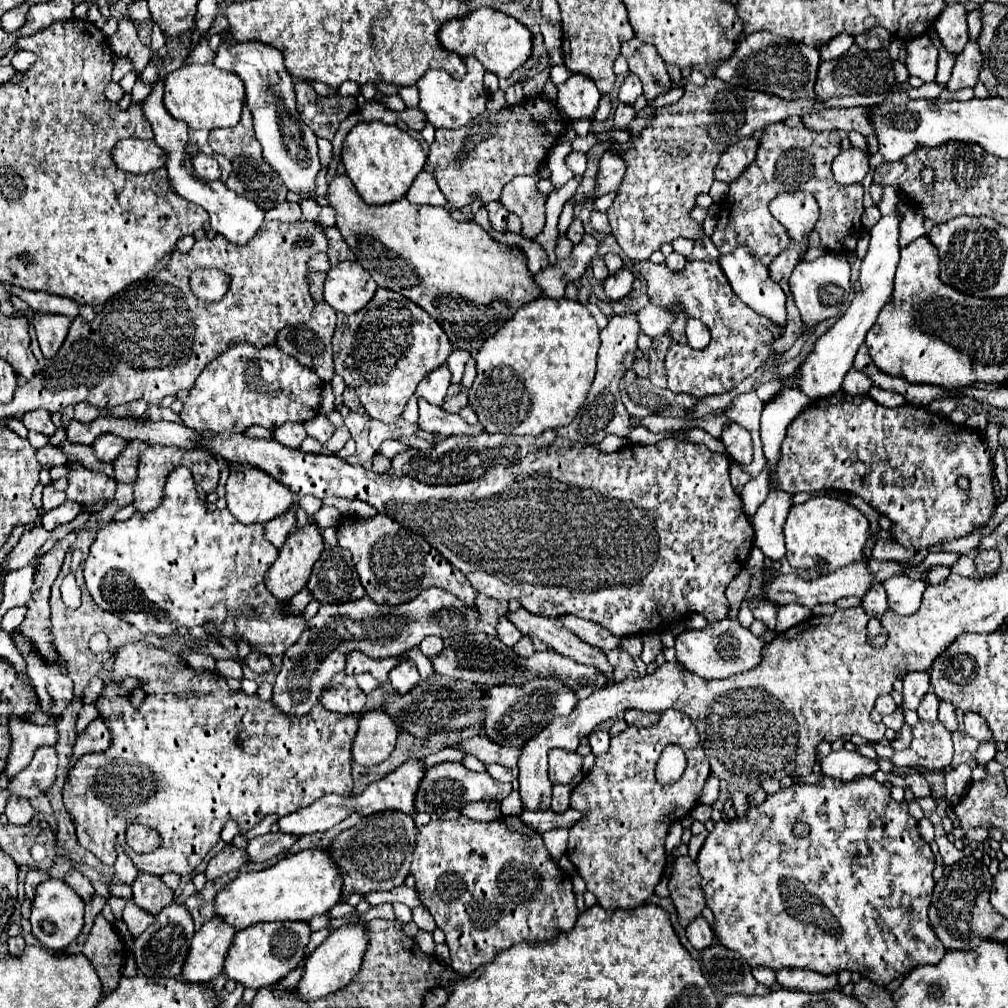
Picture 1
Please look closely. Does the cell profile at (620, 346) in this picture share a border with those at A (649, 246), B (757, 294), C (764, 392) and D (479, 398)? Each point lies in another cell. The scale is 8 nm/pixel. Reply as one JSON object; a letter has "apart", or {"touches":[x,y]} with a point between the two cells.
{"A":"apart","B":"apart","C":"apart","D":{"touches":[590,385]}}

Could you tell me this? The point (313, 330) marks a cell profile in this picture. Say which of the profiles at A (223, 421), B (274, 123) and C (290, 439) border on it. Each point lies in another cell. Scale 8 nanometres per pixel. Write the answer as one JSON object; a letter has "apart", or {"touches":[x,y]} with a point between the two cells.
{"A":{"touches":[300,362]},"B":"apart","C":"apart"}

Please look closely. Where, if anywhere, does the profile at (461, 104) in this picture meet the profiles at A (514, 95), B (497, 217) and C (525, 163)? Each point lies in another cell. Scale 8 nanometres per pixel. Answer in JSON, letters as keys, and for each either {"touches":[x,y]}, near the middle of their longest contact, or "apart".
{"A":"apart","B":"apart","C":{"touches":[462,125]}}

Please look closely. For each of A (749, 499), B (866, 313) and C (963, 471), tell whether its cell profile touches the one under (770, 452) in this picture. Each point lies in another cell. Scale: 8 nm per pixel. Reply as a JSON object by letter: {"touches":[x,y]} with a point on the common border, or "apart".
{"A":{"touches":[766,475]},"B":{"touches":[803,393]},"C":{"touches":[784,440]}}

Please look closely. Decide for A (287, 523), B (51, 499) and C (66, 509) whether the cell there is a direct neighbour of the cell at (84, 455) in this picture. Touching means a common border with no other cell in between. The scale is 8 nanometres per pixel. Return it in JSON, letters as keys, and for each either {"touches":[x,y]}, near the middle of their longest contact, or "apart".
{"A":"apart","B":"apart","C":"apart"}

